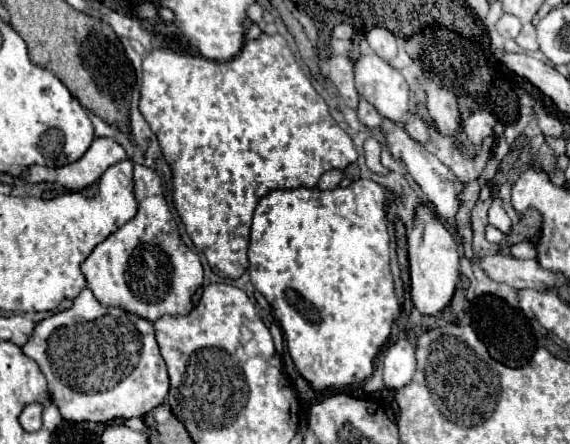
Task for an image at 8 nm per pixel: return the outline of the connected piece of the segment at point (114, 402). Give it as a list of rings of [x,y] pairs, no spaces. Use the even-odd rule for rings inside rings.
[[[83,289],[71,309],[37,323],[33,335],[23,347],[23,353],[31,357],[45,373],[51,399],[67,421],[107,423],[113,419],[145,417],[151,409],[165,401],[169,391],[169,375],[155,341],[153,323],[125,309],[101,305],[91,289]]]

